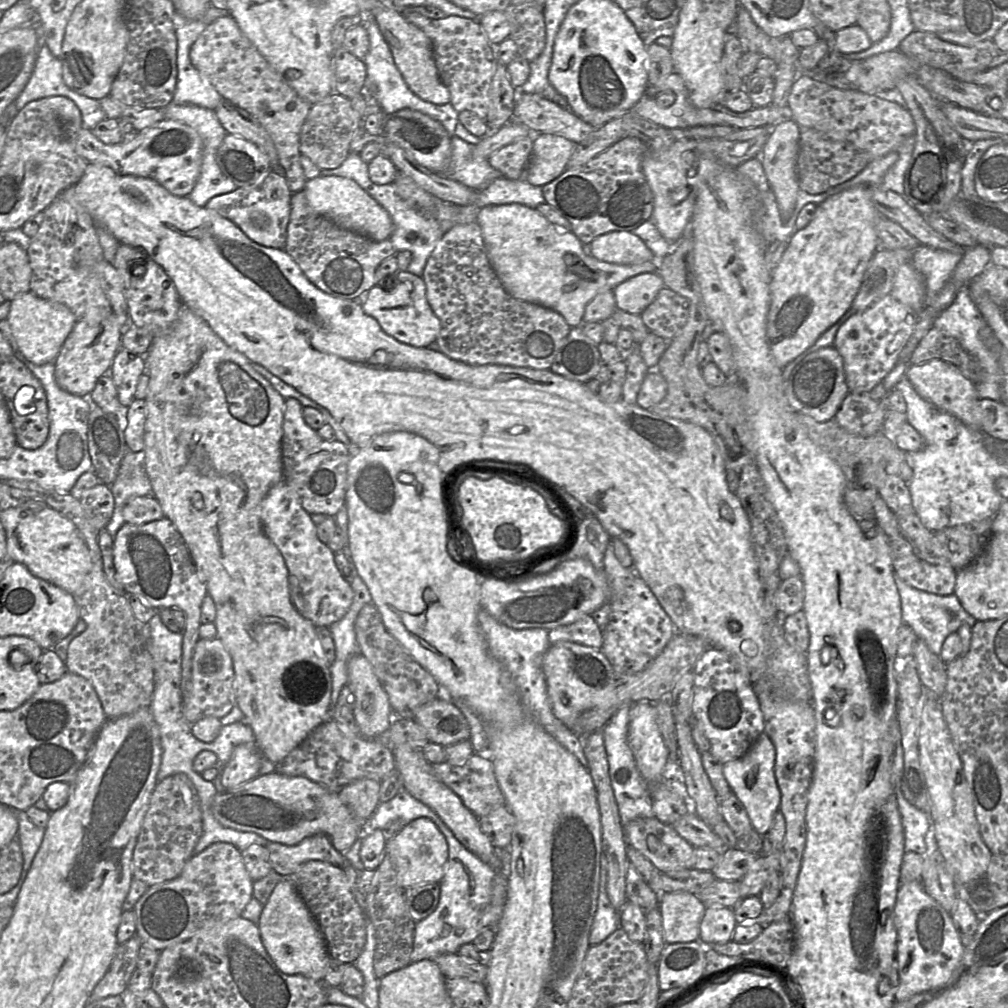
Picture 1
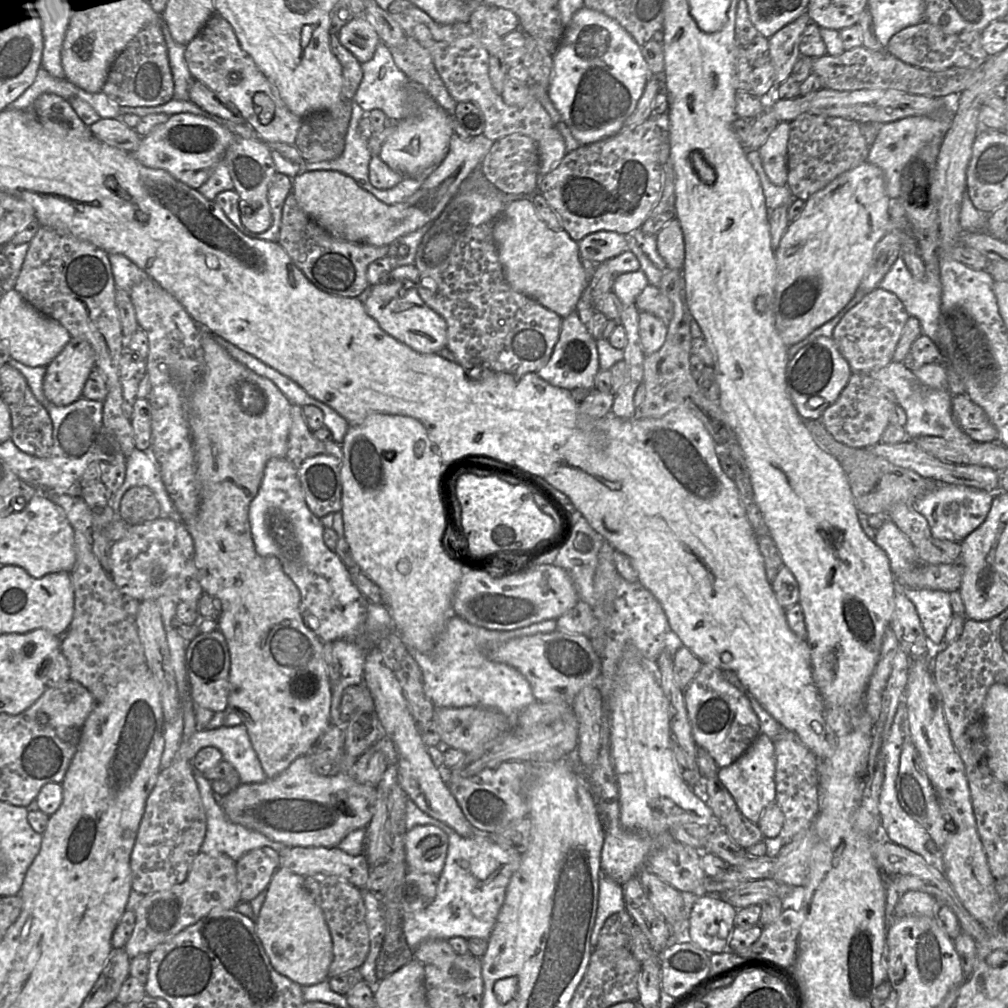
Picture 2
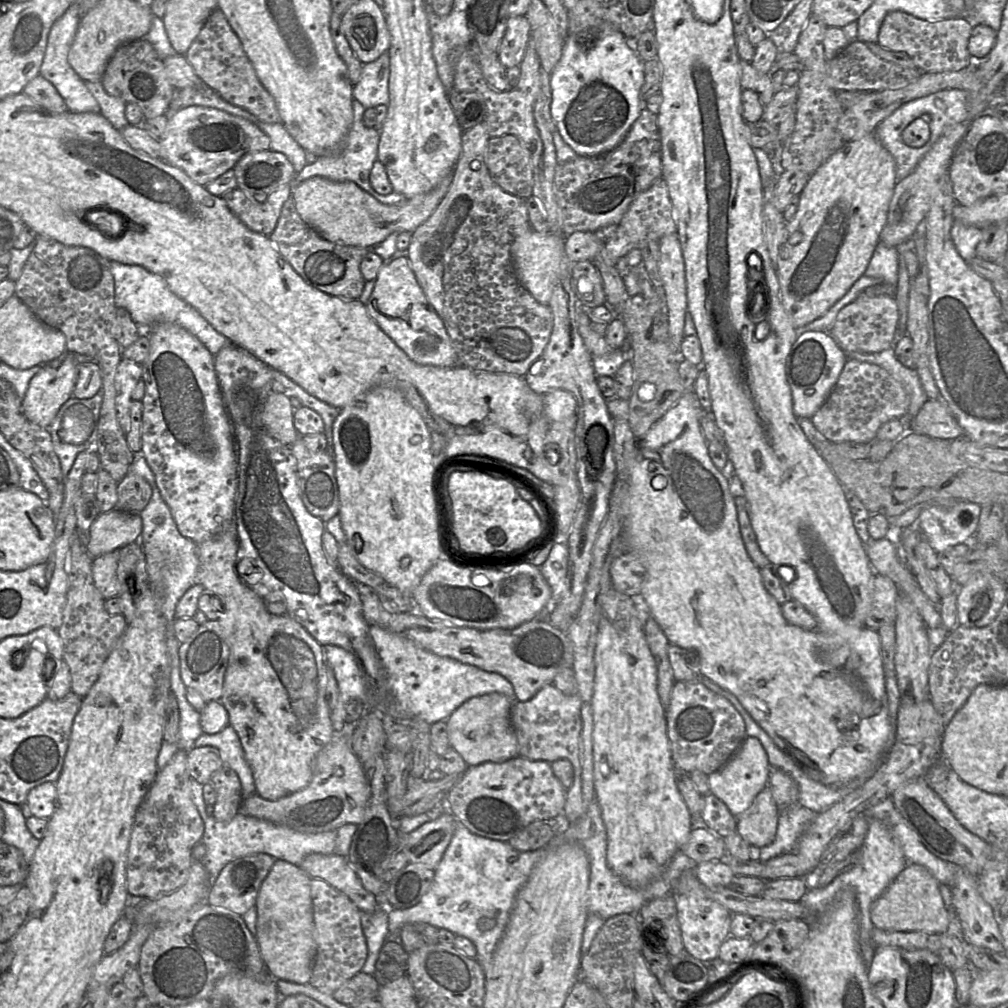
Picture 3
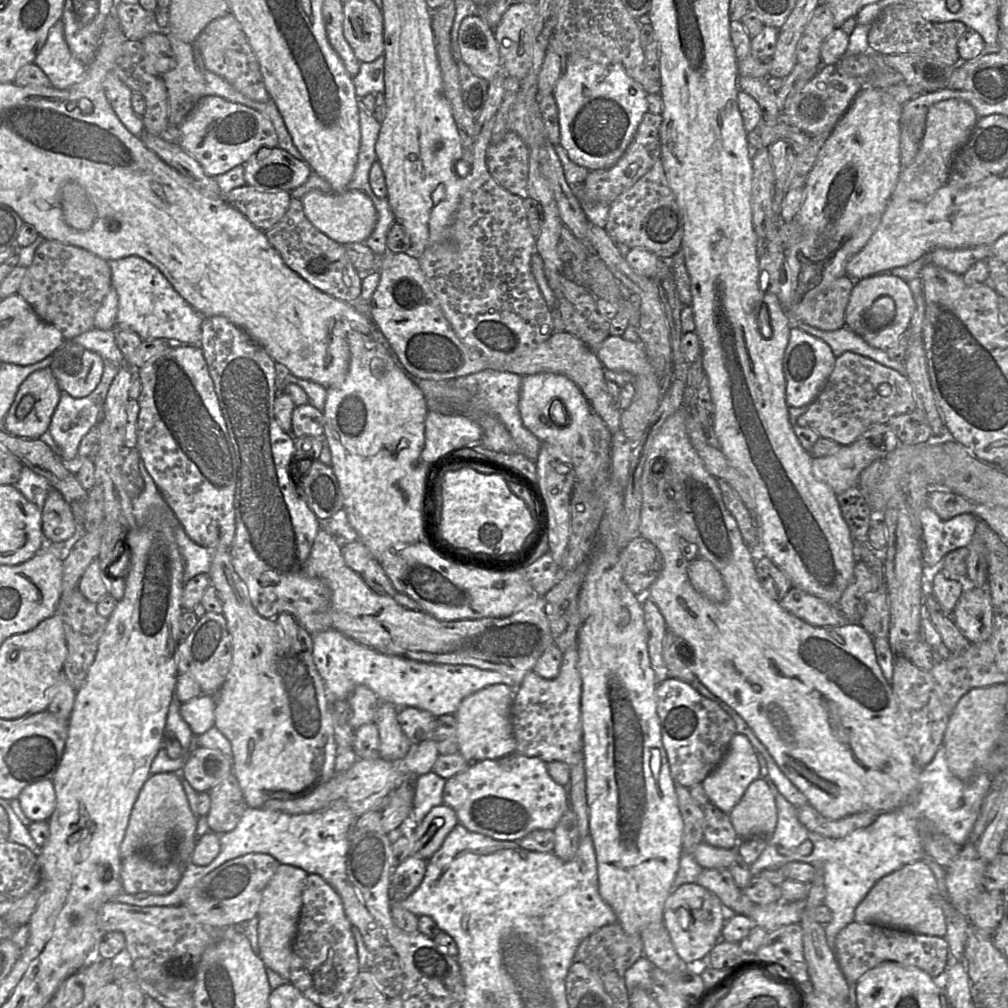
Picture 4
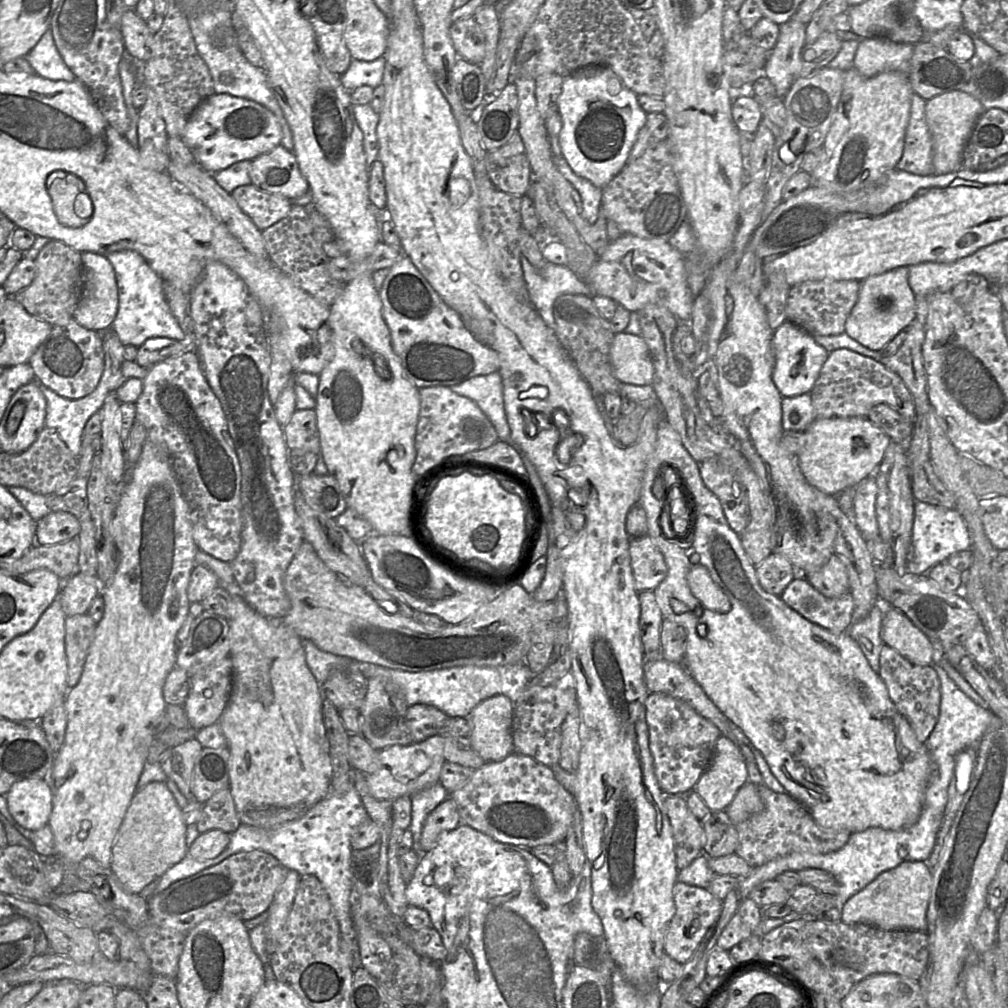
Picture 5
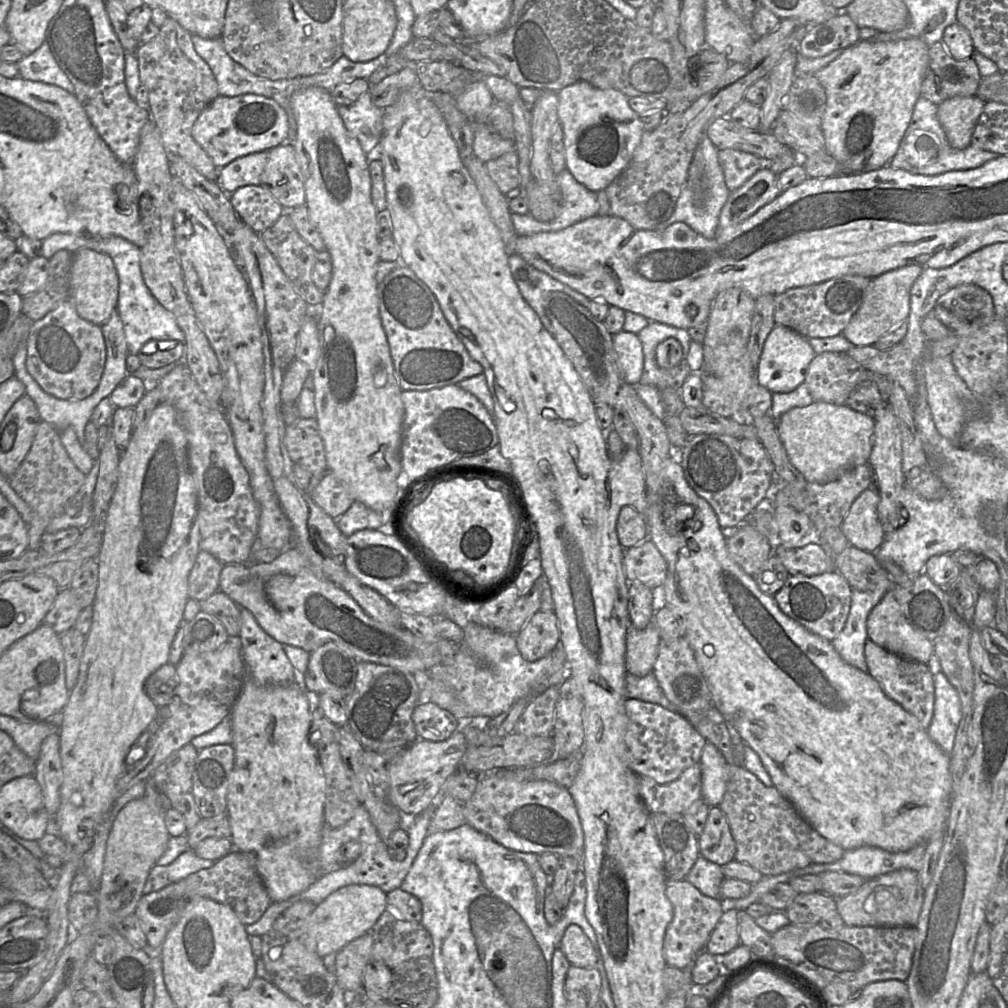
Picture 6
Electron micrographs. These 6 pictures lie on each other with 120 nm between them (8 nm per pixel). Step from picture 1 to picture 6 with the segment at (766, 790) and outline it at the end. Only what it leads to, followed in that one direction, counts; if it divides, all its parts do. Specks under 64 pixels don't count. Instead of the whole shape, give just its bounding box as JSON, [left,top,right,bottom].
[700,743,730,806]

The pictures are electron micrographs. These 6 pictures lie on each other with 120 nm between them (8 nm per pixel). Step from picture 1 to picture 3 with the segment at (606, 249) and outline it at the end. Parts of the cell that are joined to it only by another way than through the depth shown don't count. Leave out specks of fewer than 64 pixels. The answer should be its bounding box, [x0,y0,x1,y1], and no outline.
[564,232,605,263]

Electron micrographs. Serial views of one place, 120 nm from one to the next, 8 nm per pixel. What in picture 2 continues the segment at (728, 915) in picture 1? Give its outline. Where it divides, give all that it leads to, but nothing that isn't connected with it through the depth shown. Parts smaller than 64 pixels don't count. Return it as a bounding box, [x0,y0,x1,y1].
[688,895,736,955]

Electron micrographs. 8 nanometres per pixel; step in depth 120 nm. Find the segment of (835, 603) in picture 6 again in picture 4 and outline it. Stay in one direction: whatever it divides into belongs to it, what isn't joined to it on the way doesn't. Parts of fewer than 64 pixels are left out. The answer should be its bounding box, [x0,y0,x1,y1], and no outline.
[780,587,848,626]

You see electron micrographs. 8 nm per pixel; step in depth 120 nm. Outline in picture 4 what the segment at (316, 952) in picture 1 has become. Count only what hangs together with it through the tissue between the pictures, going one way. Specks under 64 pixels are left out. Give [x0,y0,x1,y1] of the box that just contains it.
[257,864,307,982]

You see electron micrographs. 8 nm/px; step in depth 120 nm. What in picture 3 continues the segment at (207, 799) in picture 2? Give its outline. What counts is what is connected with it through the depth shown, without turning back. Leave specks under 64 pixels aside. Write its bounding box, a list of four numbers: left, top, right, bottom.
[190,779,336,883]

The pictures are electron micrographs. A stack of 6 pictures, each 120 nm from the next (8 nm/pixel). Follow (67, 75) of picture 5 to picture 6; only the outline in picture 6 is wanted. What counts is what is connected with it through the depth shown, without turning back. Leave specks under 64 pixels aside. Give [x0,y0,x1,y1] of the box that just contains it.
[17,40,74,93]

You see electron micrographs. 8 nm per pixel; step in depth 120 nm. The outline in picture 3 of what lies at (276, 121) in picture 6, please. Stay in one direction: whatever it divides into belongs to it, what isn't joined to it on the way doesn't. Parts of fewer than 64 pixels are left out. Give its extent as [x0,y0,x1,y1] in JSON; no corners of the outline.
[159,106,270,186]

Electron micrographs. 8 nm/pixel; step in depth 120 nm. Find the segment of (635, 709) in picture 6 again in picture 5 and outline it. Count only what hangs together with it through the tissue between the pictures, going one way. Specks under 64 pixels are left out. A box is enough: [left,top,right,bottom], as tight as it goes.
[646,693,720,795]

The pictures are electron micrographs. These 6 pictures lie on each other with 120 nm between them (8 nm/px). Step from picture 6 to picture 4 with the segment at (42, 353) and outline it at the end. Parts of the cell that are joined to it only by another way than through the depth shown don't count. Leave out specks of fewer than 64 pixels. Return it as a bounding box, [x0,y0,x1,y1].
[49,340,104,398]

